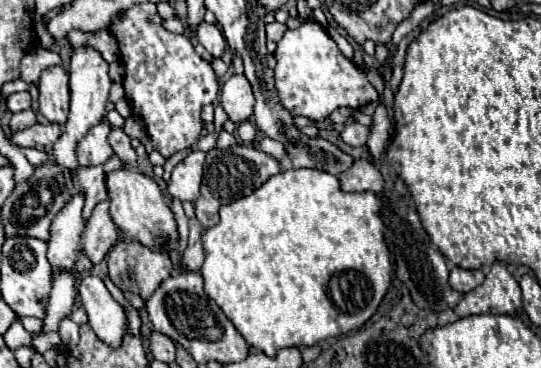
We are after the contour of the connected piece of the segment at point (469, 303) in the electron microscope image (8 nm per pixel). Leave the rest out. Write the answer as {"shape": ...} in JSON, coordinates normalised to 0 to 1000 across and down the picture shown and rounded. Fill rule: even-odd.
{"shape":[[[917,709],[906,726],[906,742],[898,747],[895,769],[872,785],[869,796],[858,796],[839,851],[847,861],[891,856],[891,851],[950,856],[961,834],[965,834],[965,796],[957,764],[939,742],[932,715]]]}

